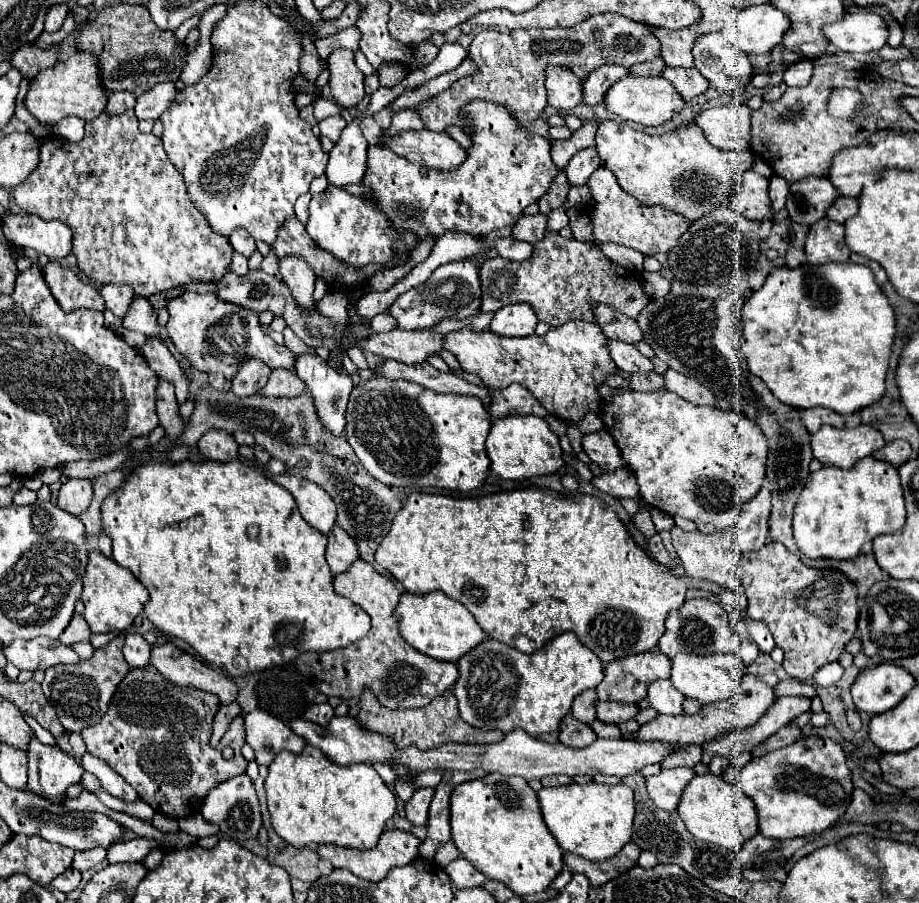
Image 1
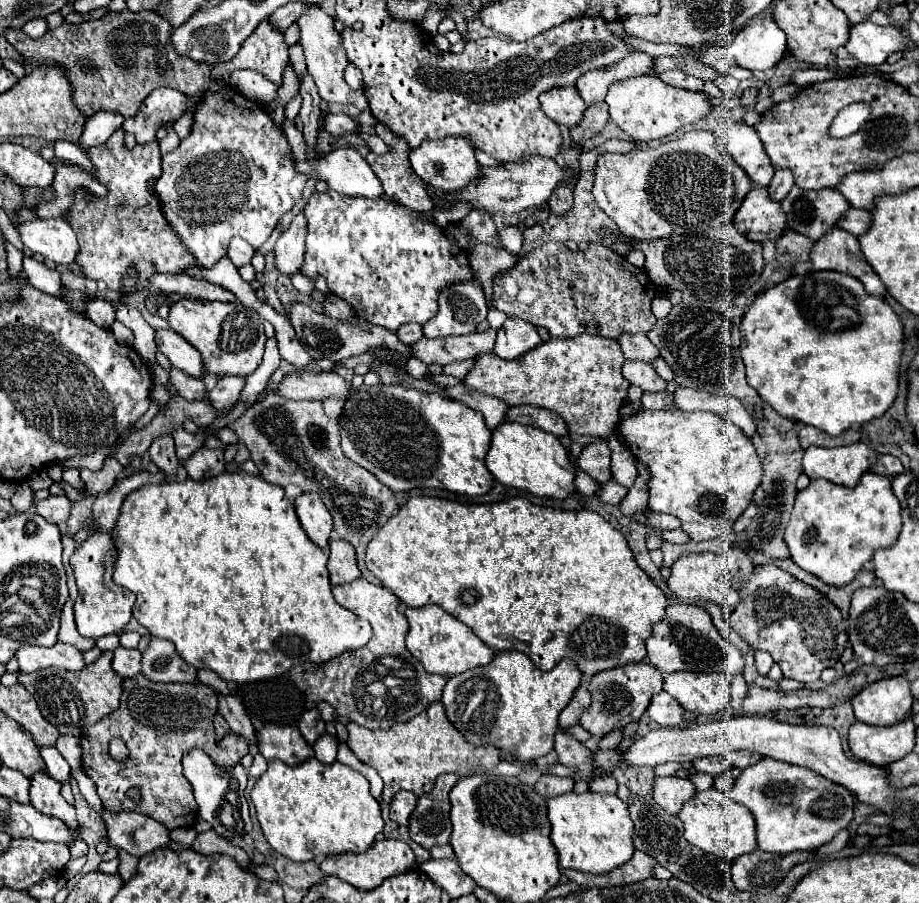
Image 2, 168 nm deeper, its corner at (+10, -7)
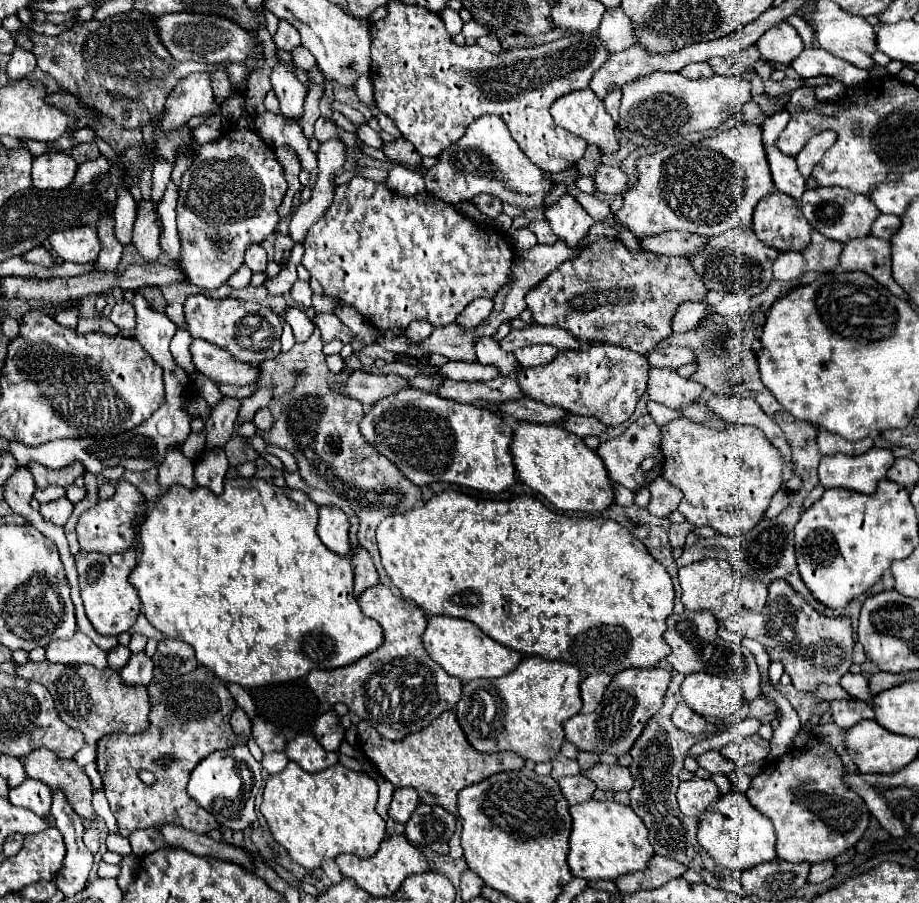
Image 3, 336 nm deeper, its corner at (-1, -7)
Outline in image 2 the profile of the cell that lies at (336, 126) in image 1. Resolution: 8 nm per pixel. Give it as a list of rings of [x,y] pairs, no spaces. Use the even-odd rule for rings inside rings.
[[[329,113],[327,119],[325,119],[325,129],[333,135],[333,137],[339,137],[339,135],[349,135],[349,133],[359,133],[359,125],[355,123],[353,117],[345,115],[345,113],[339,113],[339,115],[333,115]]]

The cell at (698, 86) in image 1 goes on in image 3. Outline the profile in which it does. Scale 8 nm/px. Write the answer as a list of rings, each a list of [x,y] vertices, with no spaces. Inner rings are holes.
[[[690,63],[680,71],[680,75],[686,79],[706,79],[706,77],[712,77],[714,71],[710,69],[708,63]]]

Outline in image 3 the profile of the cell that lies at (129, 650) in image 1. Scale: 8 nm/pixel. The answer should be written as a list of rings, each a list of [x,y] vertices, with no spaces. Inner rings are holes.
[[[144,651],[130,655],[120,675],[126,685],[148,685],[152,681],[152,659]]]

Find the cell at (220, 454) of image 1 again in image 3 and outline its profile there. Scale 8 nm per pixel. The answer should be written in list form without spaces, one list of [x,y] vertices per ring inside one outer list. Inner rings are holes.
[[[212,449],[204,457],[198,459],[198,463],[194,467],[194,479],[198,485],[208,487],[210,491],[214,491],[218,495],[218,493],[222,493],[222,483],[224,483],[226,471],[228,471],[228,459],[226,459],[224,449]]]

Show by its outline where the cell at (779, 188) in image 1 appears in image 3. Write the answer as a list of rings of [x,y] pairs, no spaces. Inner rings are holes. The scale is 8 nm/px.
[[[826,131],[826,133],[818,133],[816,137],[812,137],[806,147],[794,157],[796,163],[798,163],[798,169],[802,171],[802,177],[808,179],[812,175],[812,169],[814,165],[822,159],[824,151],[836,141],[836,133],[832,131]]]

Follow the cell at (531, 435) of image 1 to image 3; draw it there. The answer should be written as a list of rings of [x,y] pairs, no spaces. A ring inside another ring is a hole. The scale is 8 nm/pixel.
[[[518,423],[510,445],[516,477],[536,493],[544,495],[560,511],[604,511],[612,503],[612,481],[596,451],[584,445],[574,433],[536,423]]]

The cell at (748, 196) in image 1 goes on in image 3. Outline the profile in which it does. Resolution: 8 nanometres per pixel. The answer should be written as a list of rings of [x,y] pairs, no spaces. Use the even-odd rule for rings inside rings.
[[[780,191],[764,197],[756,205],[752,229],[758,239],[778,251],[806,249],[812,231],[798,207],[798,201]]]

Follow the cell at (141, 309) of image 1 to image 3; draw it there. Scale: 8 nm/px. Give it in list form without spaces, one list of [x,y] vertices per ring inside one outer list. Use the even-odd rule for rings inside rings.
[[[194,339],[190,345],[194,367],[216,385],[252,385],[258,379],[258,369],[246,363],[236,361],[228,351],[204,341]]]

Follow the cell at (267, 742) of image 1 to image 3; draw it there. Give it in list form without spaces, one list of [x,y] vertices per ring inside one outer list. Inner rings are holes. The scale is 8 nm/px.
[[[300,733],[294,739],[286,741],[284,753],[290,761],[296,761],[298,765],[302,765],[302,769],[310,773],[328,769],[338,763],[338,753],[324,751],[312,733]]]

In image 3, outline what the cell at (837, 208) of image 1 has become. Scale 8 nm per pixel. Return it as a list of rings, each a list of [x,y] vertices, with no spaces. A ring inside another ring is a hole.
[[[880,215],[872,225],[872,235],[878,239],[890,239],[892,233],[900,227],[900,217],[896,215]]]

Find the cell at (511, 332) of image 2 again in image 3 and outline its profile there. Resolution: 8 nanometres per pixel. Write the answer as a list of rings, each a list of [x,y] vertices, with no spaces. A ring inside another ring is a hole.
[[[532,345],[532,347],[522,347],[514,351],[514,357],[522,367],[538,367],[546,365],[556,357],[558,349],[552,345]]]

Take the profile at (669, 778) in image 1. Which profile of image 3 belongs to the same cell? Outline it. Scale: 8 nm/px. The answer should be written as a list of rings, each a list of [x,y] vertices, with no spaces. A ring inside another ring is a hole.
[[[690,779],[690,781],[682,781],[678,787],[678,807],[684,815],[688,817],[700,817],[702,811],[706,811],[706,807],[710,803],[714,803],[718,799],[718,787],[714,785],[714,781],[706,781],[706,779]]]

